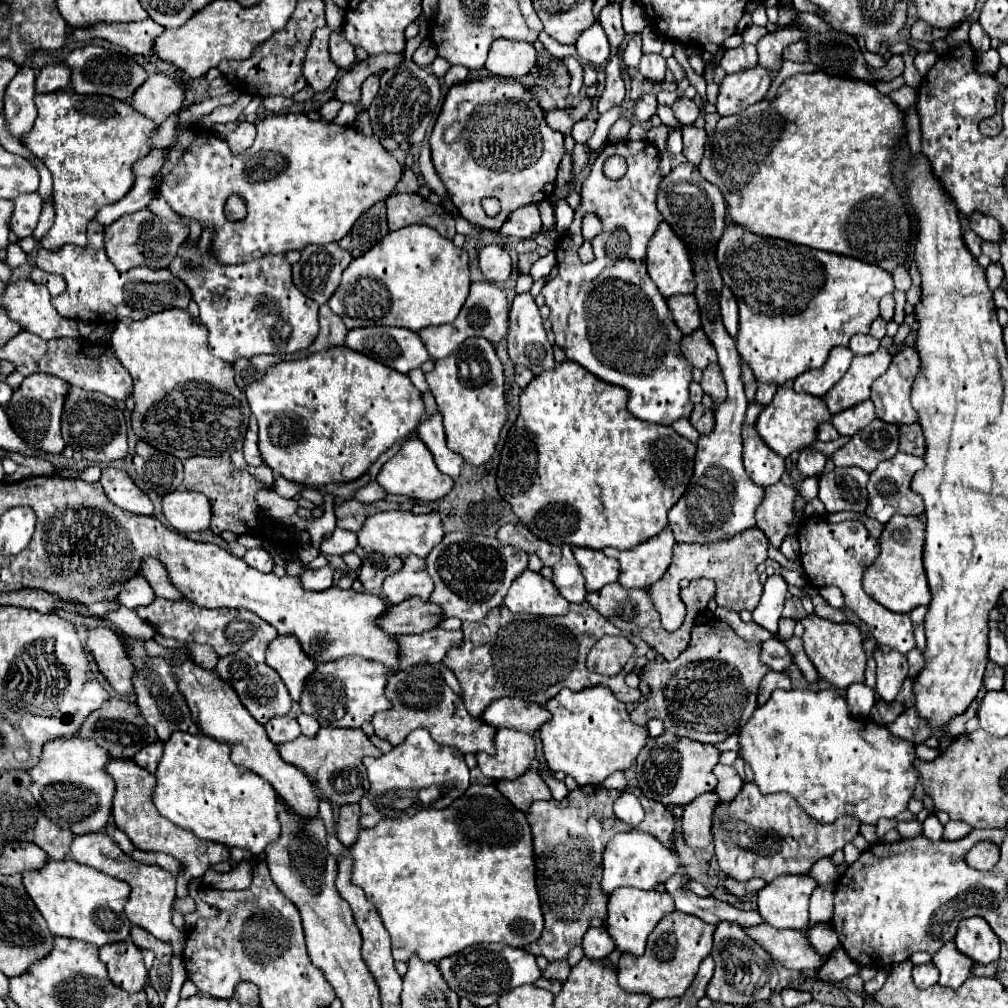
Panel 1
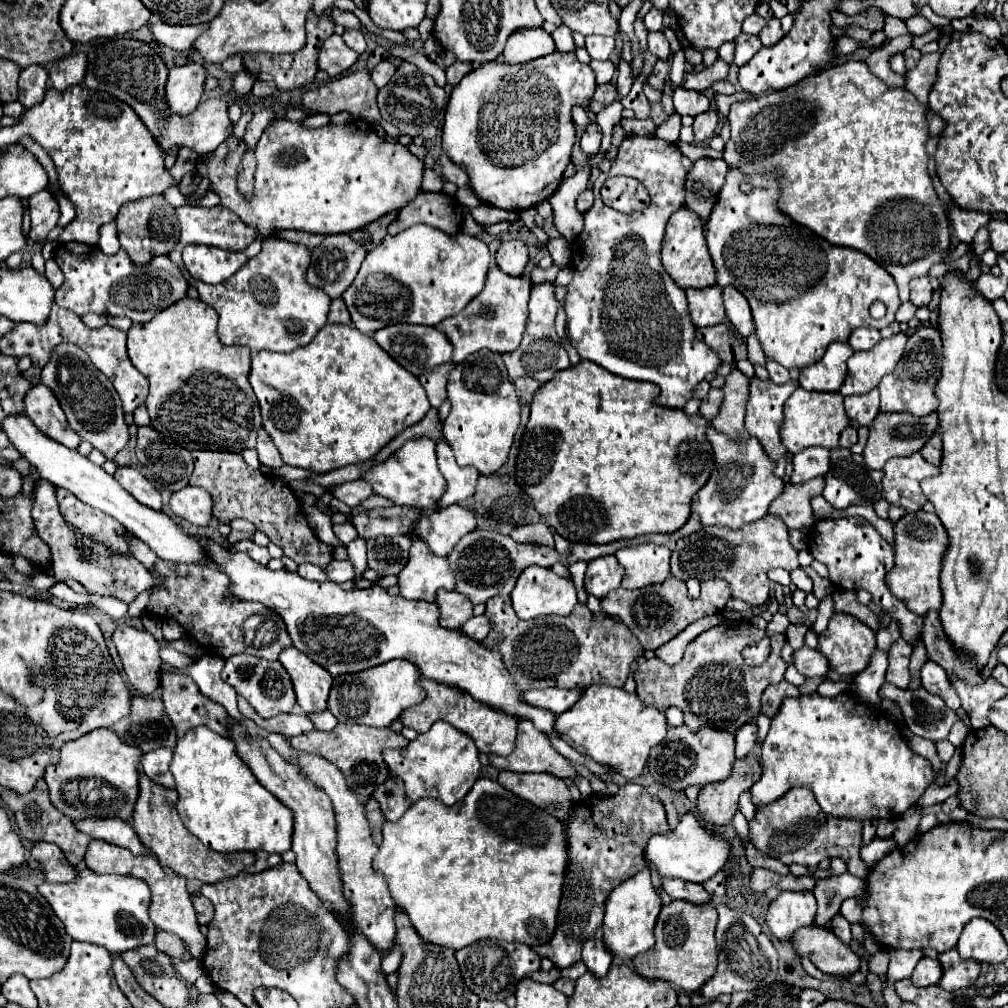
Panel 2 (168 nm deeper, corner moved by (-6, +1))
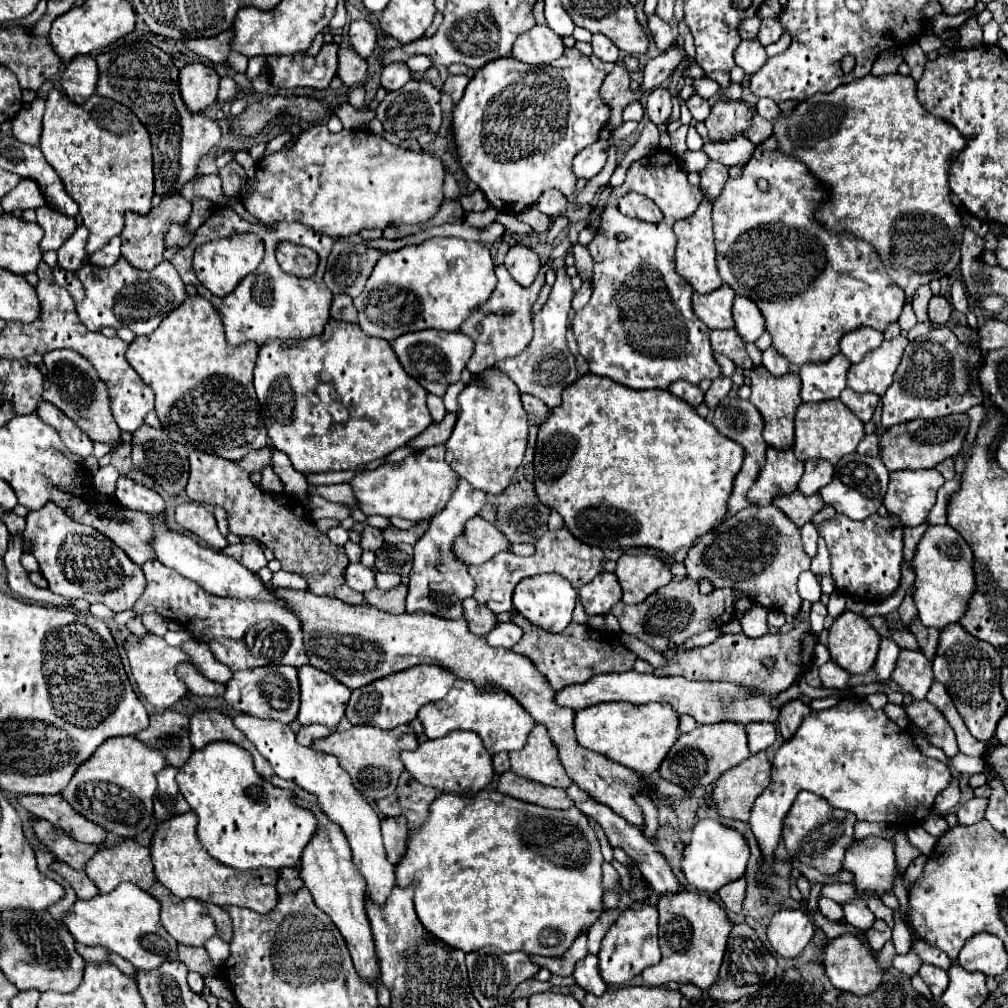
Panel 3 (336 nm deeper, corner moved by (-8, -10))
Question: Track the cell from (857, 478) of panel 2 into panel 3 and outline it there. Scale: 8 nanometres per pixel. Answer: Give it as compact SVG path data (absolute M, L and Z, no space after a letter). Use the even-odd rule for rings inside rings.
M858 453L844 455L838 465L834 467L834 479L830 485L826 485L820 495L826 505L834 507L838 513L850 517L850 519L866 519L868 515L874 515L878 507L882 505L882 499L888 489L888 469L882 463L880 457L866 457Z

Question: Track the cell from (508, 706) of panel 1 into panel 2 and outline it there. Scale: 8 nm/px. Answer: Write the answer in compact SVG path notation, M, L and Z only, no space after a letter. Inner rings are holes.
M544 688L544 690L528 690L522 694L522 702L534 706L534 708L544 708L550 710L552 714L562 714L566 712L578 698L582 690L562 690L562 688Z

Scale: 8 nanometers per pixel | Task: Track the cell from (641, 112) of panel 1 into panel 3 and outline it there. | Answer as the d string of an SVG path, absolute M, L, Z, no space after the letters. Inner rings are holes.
M658 87L648 95L646 113L654 125L660 125L670 117L672 103L670 103L670 91L666 87Z

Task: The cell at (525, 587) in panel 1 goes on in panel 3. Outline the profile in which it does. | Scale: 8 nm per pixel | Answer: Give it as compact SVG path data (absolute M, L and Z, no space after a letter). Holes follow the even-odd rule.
M544 573L536 577L522 579L514 591L514 607L520 615L524 615L530 623L546 629L546 631L562 631L572 621L572 611L576 605L576 589L570 585L568 579L562 579L558 573Z

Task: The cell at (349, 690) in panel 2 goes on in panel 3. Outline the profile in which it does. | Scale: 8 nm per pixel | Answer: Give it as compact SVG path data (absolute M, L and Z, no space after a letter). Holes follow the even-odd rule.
M416 665L386 679L378 679L362 689L354 689L346 709L346 717L352 721L352 725L376 725L380 729L394 729L398 725L410 723L426 703L444 699L454 681L454 673L446 667L442 669L436 665Z

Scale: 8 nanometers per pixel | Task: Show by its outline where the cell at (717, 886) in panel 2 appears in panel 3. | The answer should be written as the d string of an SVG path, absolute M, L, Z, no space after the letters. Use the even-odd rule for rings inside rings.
M738 879L736 883L728 883L726 887L722 887L718 891L720 901L724 903L724 907L728 911L740 913L742 911L742 903L744 903L744 893L746 893L746 879Z

